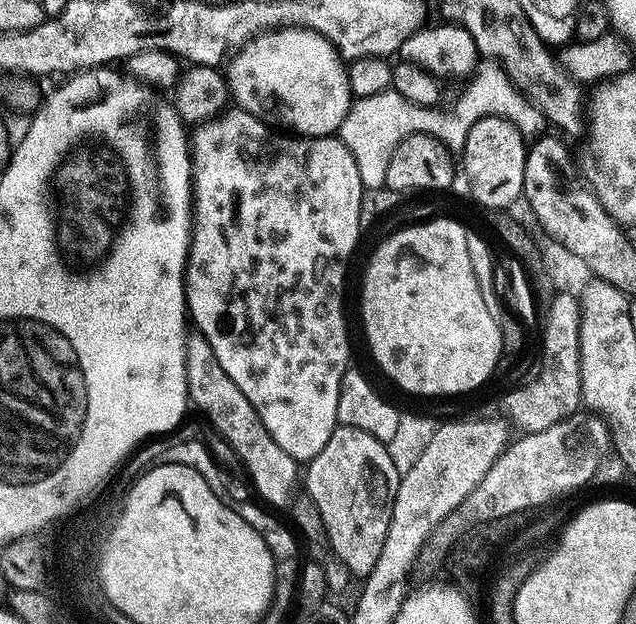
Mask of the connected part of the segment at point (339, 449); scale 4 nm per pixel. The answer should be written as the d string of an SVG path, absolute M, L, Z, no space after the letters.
M337 426L334 428L332 437L328 437L328 445L324 445L324 449L320 449L320 453L316 453L316 457L309 460L307 469L304 471L304 479L306 475L306 485L304 491L314 499L316 508L320 511L320 517L323 518L324 529L326 530L327 541L330 542L330 550L333 558L338 560L343 566L346 567L351 576L367 577L372 573L372 569L376 566L376 561L380 558L380 551L384 546L385 538L388 537L389 521L392 517L393 499L396 497L397 487L399 482L399 474L396 467L392 463L389 456L389 449L387 444L380 442L376 437L372 437L372 433L364 433L364 429L356 429L355 427Z

